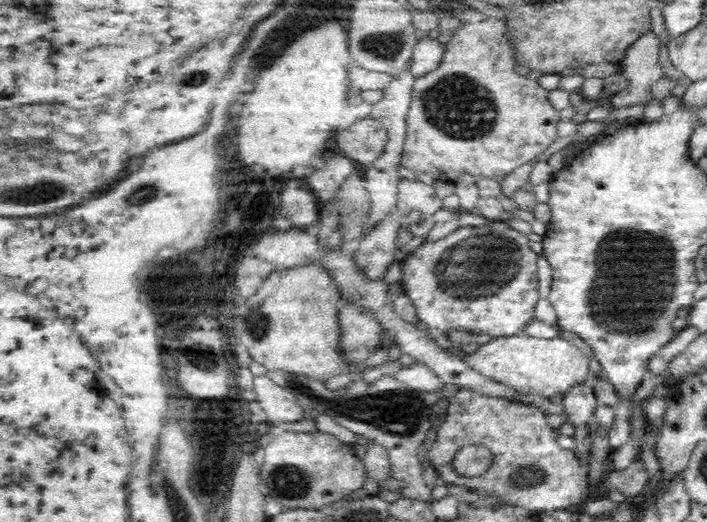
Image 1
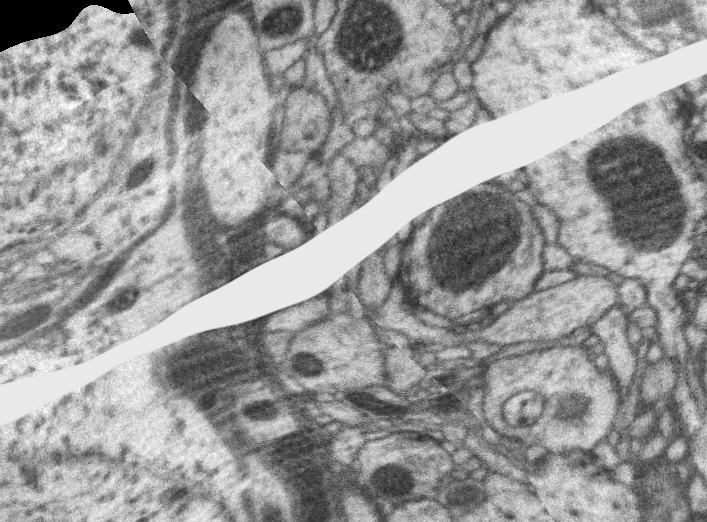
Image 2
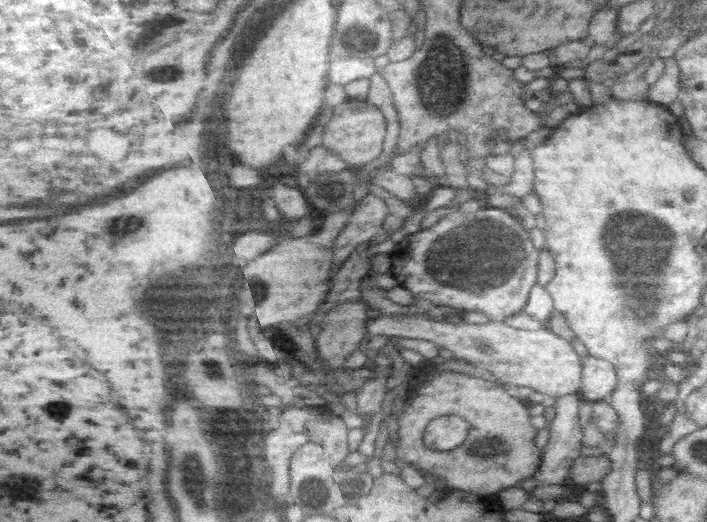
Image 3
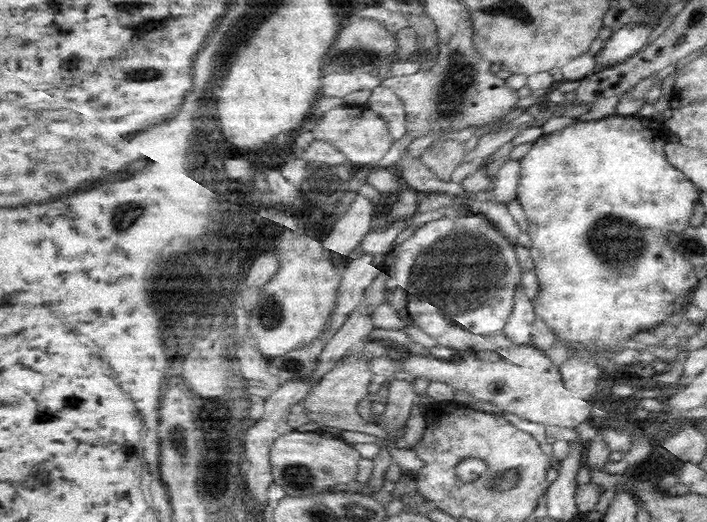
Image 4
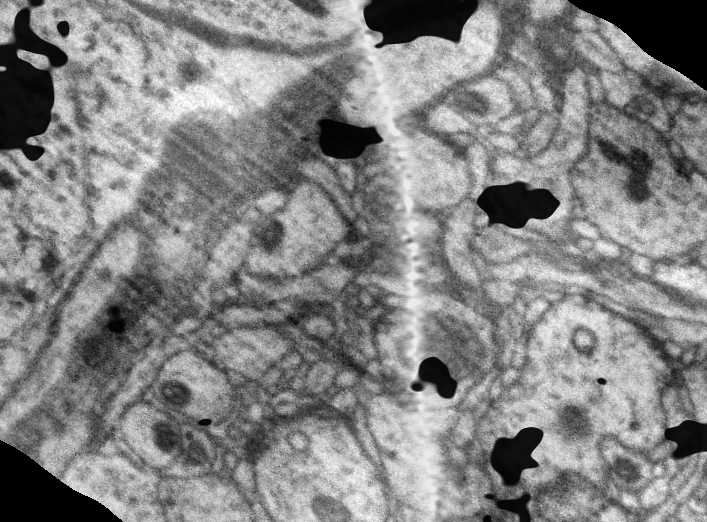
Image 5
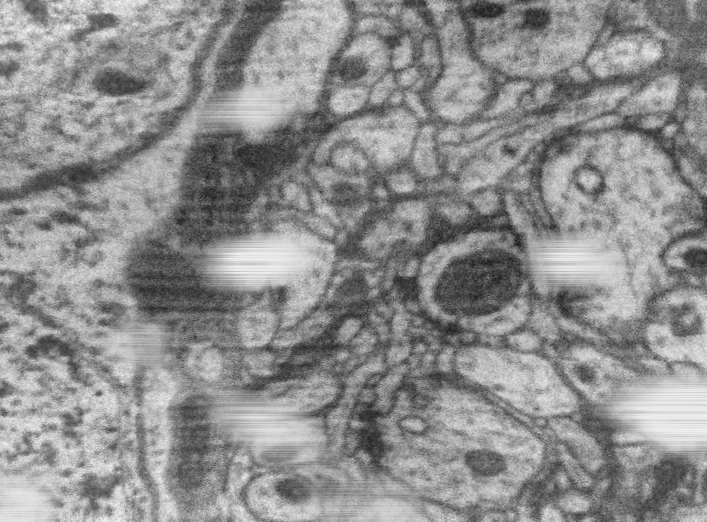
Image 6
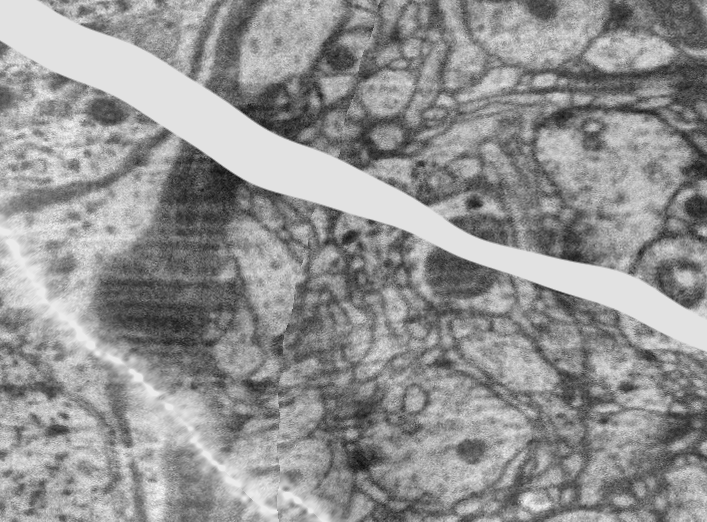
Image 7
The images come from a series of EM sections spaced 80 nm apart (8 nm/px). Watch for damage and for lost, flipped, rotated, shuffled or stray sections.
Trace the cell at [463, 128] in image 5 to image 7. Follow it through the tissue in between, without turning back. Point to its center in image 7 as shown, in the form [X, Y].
[334, 88]

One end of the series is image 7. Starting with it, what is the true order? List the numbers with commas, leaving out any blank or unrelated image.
7, 6, 5, 4, 3, 2, 1

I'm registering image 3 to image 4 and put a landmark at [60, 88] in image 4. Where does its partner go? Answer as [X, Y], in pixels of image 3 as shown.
[87, 119]

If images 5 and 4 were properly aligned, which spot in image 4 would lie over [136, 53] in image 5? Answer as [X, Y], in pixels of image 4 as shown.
[73, 237]

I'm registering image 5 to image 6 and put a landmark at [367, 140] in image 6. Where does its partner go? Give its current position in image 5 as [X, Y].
[428, 162]

